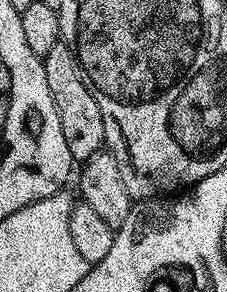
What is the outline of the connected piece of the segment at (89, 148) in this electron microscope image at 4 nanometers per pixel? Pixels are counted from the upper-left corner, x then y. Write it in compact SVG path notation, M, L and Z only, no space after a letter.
M60 43L43 58L45 75L49 79L49 91L53 91L53 103L57 107L57 115L61 115L61 131L65 131L65 144L68 145L72 158L76 162L86 163L97 156L105 145L105 119L101 119L101 107L97 107L97 99L93 99L93 91L87 84L79 60L70 44Z

